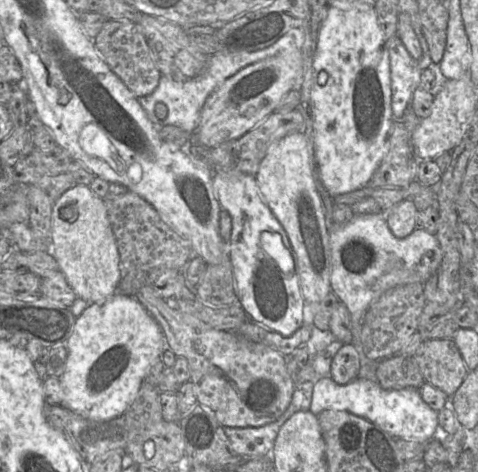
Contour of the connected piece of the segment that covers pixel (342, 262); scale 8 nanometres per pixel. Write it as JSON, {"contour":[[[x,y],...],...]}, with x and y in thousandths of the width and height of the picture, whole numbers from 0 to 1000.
{"contour":[[[803,451],[741,456],[741,460],[722,475],[705,475],[701,470],[697,479],[690,479],[688,508],[690,508],[692,542],[695,542],[692,593],[690,593],[692,612],[695,619],[705,627],[707,636],[718,644],[722,644],[722,648],[726,650],[734,667],[736,710],[738,710],[738,691],[745,686],[755,686],[757,691],[762,665],[768,661],[776,644],[785,636],[789,636],[803,619],[839,604],[849,604],[860,600],[887,602],[910,578],[910,574],[914,572],[914,568],[918,566],[925,553],[925,530],[910,496],[902,496],[885,483],[870,483],[849,504],[841,504],[841,506],[828,504],[810,475],[810,466]]]}

